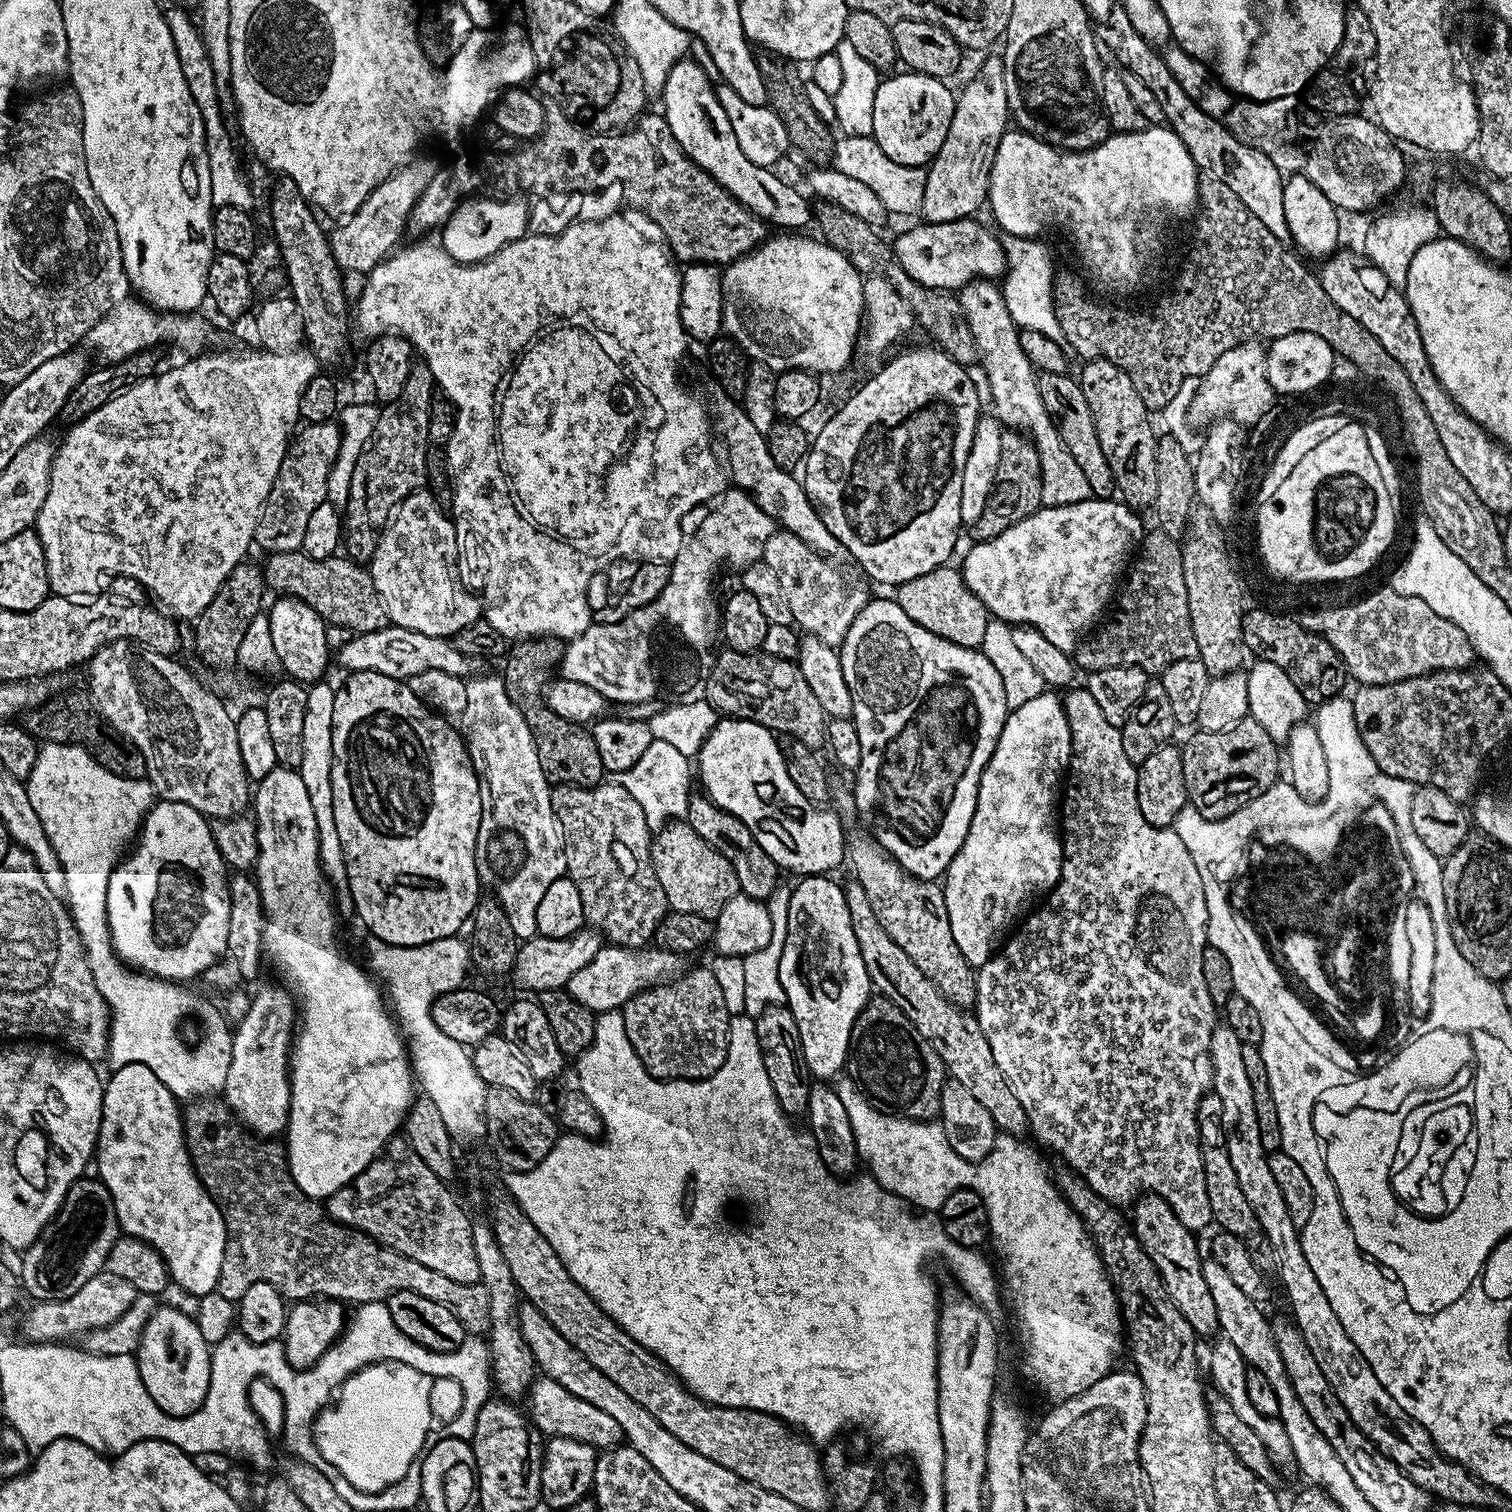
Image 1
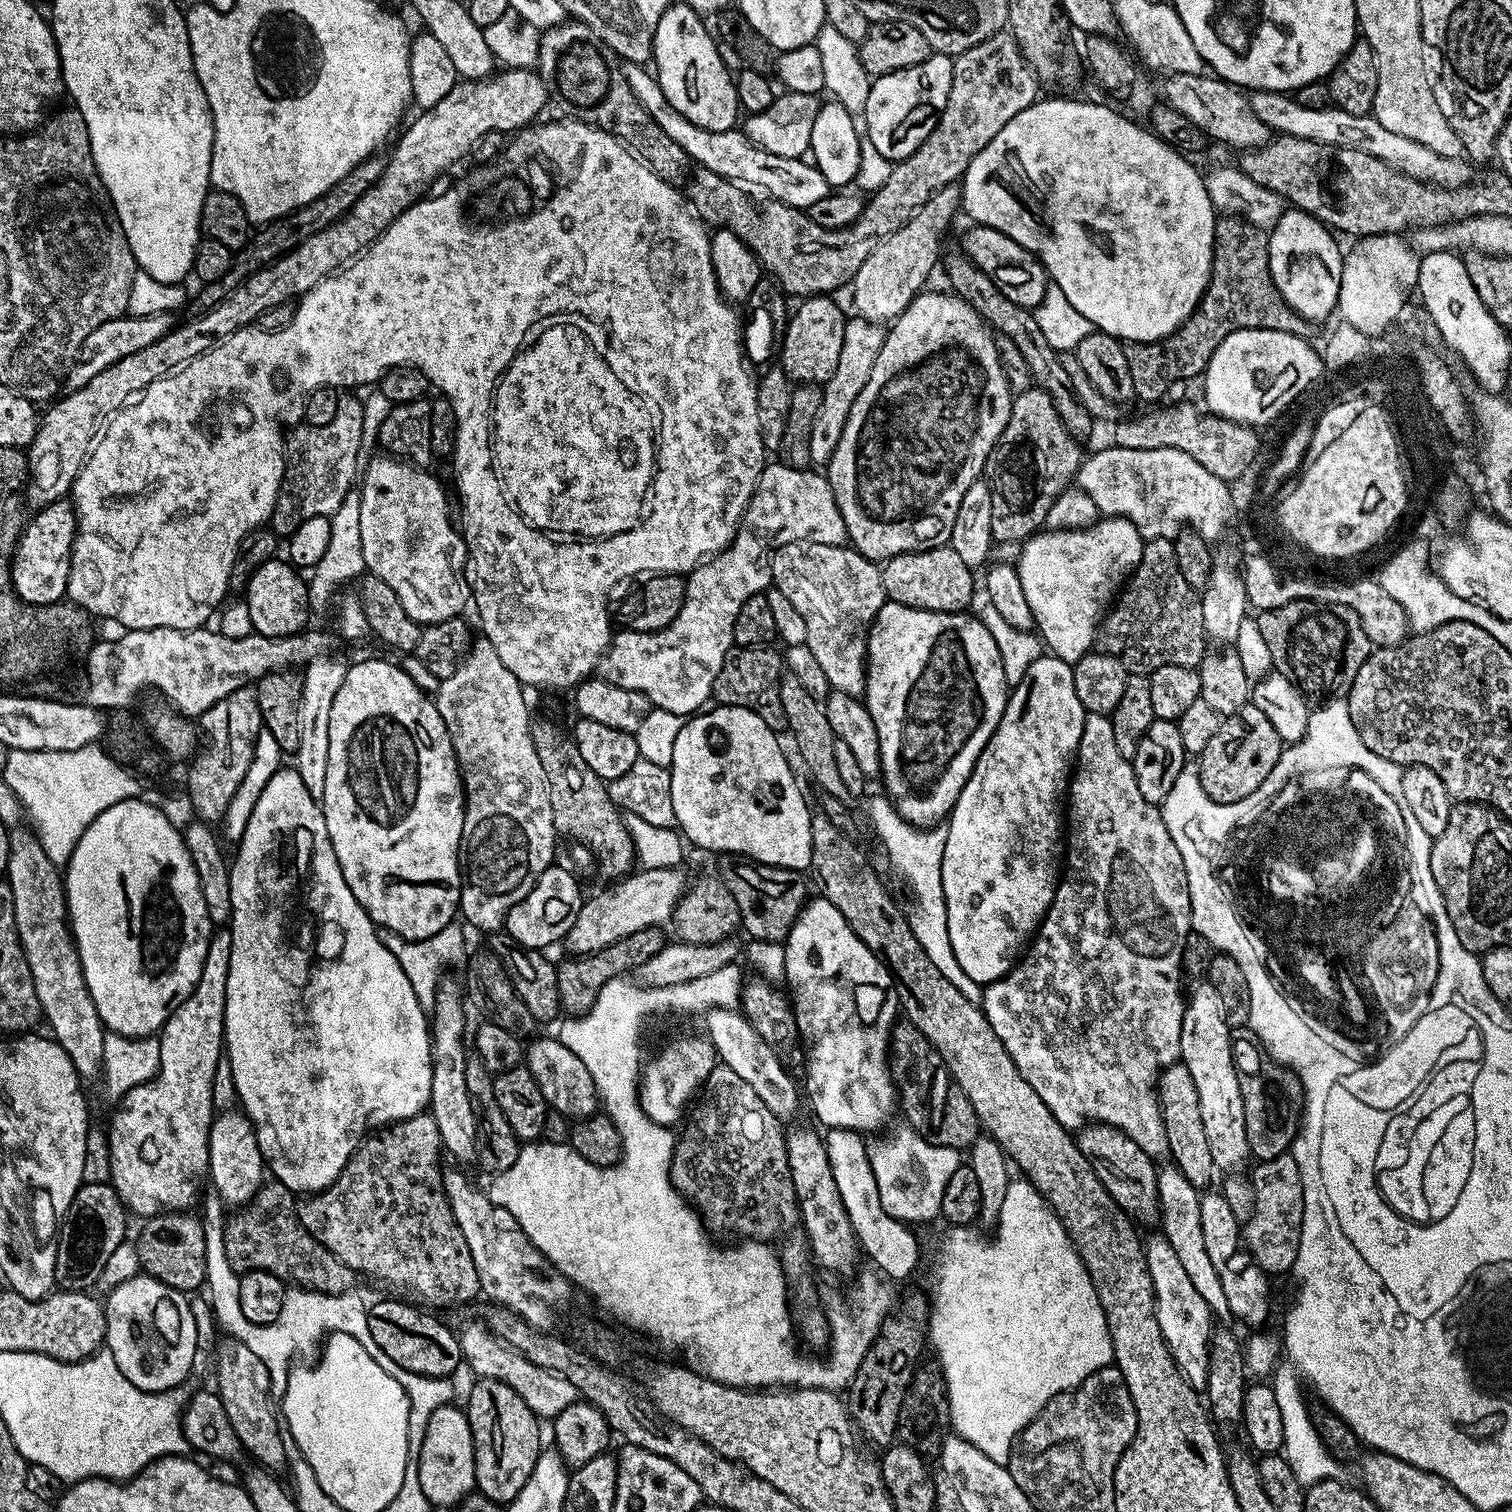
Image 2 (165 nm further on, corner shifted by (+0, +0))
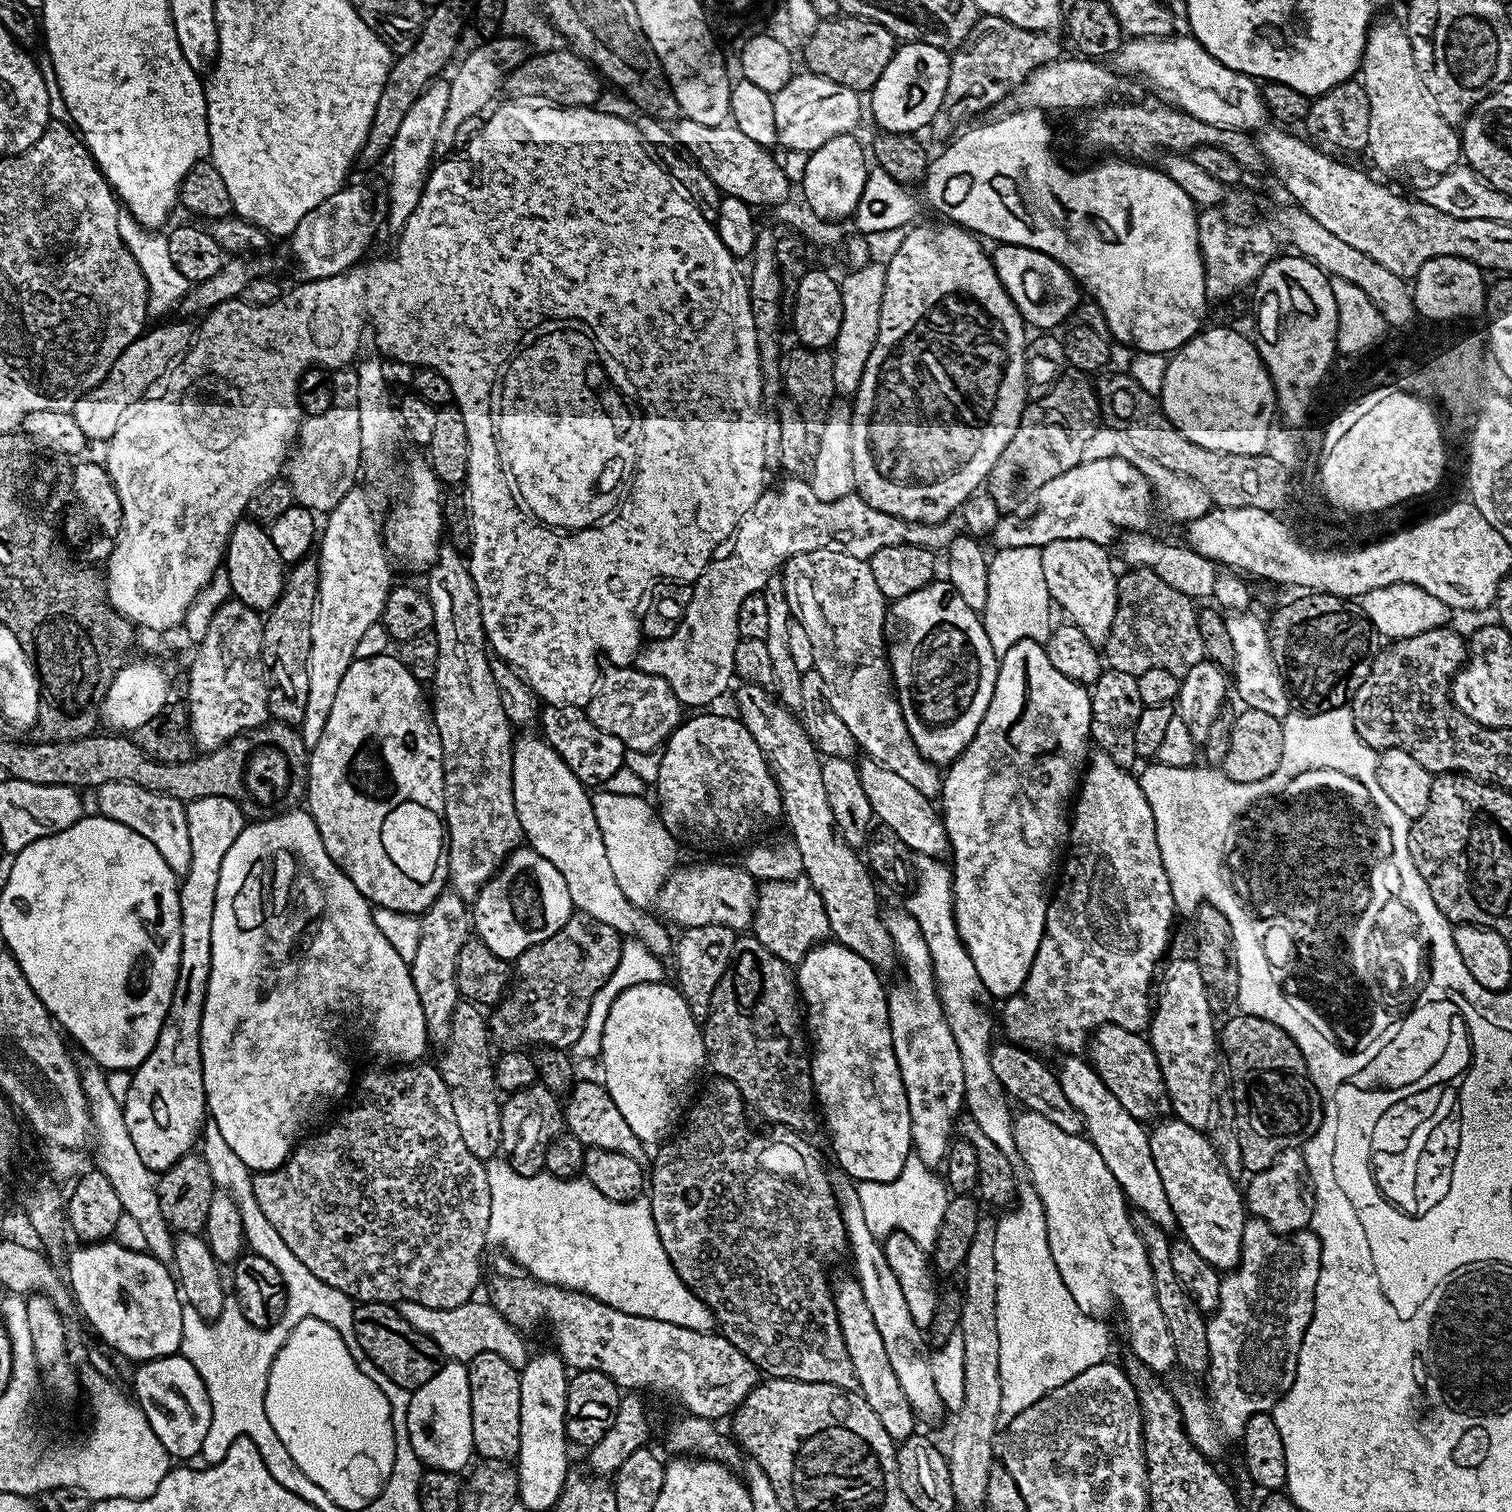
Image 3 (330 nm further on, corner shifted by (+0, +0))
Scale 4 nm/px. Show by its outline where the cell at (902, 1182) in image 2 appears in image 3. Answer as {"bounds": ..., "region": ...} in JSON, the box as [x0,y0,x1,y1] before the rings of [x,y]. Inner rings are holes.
{"bounds":[856,1154,950,1250],"region":[[[915,1154],[908,1157],[902,1174],[890,1182],[859,1181],[856,1184],[858,1202],[862,1202],[862,1214],[866,1214],[866,1226],[878,1238],[888,1236],[891,1232],[905,1232],[918,1242],[920,1247],[928,1250],[936,1242],[942,1206],[947,1204],[950,1193],[941,1177],[922,1162]]]}

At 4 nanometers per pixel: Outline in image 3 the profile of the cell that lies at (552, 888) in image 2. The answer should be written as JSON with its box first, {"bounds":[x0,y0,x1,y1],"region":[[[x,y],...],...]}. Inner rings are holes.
{"bounds":[470,846,574,961],"region":[[[529,846],[511,852],[481,887],[470,904],[470,924],[475,935],[499,959],[515,961],[530,946],[550,938],[574,911],[562,874]]]}

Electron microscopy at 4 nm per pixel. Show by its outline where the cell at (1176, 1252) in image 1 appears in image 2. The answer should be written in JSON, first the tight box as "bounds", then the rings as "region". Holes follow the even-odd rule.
{"bounds":[1075,1122,1160,1220],"region":[[[1092,1122],[1079,1129],[1075,1141],[1090,1162],[1094,1174],[1098,1174],[1102,1186],[1106,1186],[1106,1190],[1123,1212],[1137,1212],[1144,1220],[1157,1219],[1160,1199],[1156,1189],[1158,1168],[1157,1165],[1152,1165],[1155,1164],[1153,1157],[1144,1153],[1126,1133],[1102,1123]]]}

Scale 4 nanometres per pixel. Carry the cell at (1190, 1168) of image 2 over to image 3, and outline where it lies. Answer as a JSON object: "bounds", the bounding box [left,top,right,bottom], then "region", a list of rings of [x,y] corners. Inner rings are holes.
{"bounds":[1090,1024,1169,1121],"region":[[[1103,1024],[1101,1028],[1095,1029],[1090,1040],[1090,1052],[1091,1048],[1092,1067],[1096,1069],[1110,1094],[1114,1094],[1114,1098],[1118,1098],[1122,1106],[1126,1106],[1126,1110],[1135,1120],[1155,1121],[1169,1111],[1168,1091],[1164,1085],[1160,1063],[1151,1043],[1141,1033],[1131,1032],[1122,1026]]]}

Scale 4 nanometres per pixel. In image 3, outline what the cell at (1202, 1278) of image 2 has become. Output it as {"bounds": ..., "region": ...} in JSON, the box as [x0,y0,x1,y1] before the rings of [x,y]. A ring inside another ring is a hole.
{"bounds":[1058,1054,1175,1230],"region":[[[1076,1054],[1065,1055],[1063,1059],[1060,1068],[1058,1067],[1062,1094],[1066,1094],[1068,1101],[1078,1110],[1087,1139],[1091,1140],[1098,1154],[1102,1154],[1102,1162],[1110,1166],[1114,1178],[1118,1178],[1118,1186],[1122,1186],[1129,1205],[1133,1209],[1141,1208],[1148,1215],[1145,1217],[1158,1227],[1165,1230],[1175,1229],[1174,1210],[1170,1208],[1170,1198],[1166,1198],[1166,1189],[1162,1186],[1158,1166],[1154,1166],[1154,1154],[1148,1141],[1149,1129],[1141,1121],[1135,1120],[1126,1110],[1126,1106],[1122,1106],[1118,1098],[1114,1098],[1114,1094],[1110,1094],[1110,1090],[1087,1059]]]}

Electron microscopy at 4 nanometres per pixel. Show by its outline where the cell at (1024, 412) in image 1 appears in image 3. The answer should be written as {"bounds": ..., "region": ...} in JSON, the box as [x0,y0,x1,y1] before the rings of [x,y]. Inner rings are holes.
{"bounds":[1040,538,1118,646],"region":[[[1064,538],[1040,548],[1043,577],[1046,578],[1051,599],[1064,607],[1068,615],[1065,617],[1077,624],[1082,634],[1086,634],[1086,638],[1097,646],[1104,645],[1110,638],[1110,626],[1114,622],[1116,609],[1118,572],[1112,569],[1108,550],[1103,544],[1082,538]]]}

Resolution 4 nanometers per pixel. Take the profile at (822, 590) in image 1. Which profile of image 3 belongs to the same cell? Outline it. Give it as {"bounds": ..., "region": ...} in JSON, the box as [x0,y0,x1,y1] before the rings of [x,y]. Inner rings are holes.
{"bounds":[783,548,942,798],"region":[[[823,548],[809,552],[797,552],[783,566],[784,589],[786,602],[790,602],[793,617],[806,626],[806,634],[810,634],[810,646],[814,646],[814,670],[822,674],[827,682],[828,704],[846,722],[846,730],[855,738],[857,745],[871,760],[877,760],[886,770],[894,770],[914,790],[922,790],[930,798],[936,798],[942,792],[942,772],[939,767],[920,753],[914,742],[908,737],[906,722],[902,718],[900,699],[896,696],[892,683],[892,665],[888,663],[888,650],[884,635],[884,618],[886,601],[882,590],[878,590],[878,582],[874,582],[871,563],[854,558],[843,550]],[[856,602],[864,606],[862,620],[856,620]]]}

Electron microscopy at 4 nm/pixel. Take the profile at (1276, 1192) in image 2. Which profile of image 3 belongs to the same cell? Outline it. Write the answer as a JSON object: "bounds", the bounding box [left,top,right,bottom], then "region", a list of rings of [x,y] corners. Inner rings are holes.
{"bounds":[1246,1148,1314,1234],"region":[[[1291,1148],[1270,1166],[1261,1172],[1251,1173],[1246,1188],[1246,1208],[1255,1219],[1266,1222],[1276,1232],[1285,1234],[1290,1232],[1303,1232],[1312,1223],[1314,1214],[1314,1190],[1312,1189],[1312,1179],[1306,1166],[1306,1158],[1300,1148]]]}

